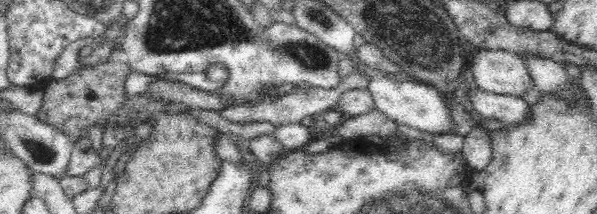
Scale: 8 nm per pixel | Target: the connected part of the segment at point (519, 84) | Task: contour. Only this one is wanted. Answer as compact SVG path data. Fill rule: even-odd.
M480 48L470 61L470 70L478 88L489 93L522 98L534 87L525 59L503 49Z

